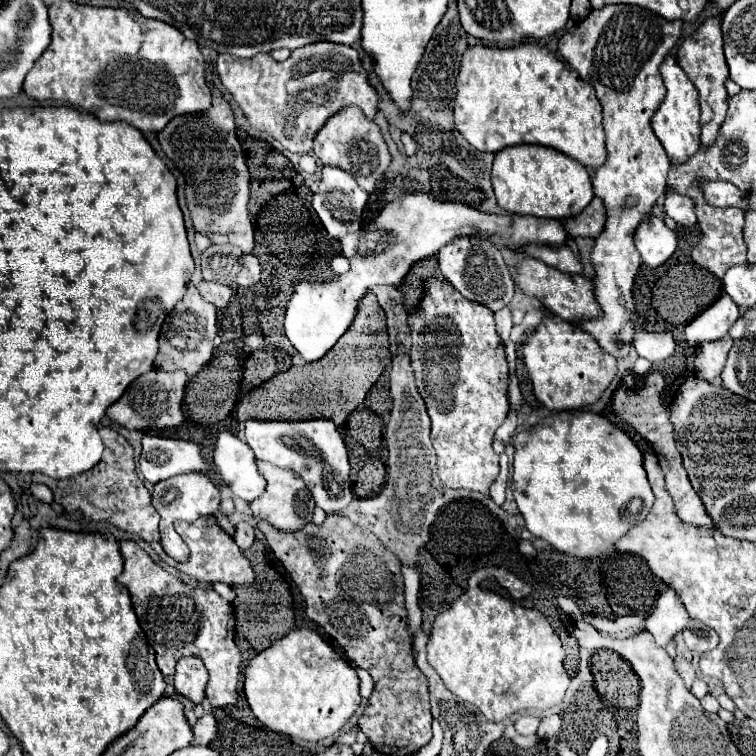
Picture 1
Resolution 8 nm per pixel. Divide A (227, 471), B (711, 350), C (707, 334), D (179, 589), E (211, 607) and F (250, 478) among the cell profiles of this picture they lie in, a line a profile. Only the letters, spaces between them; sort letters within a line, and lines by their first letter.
A F
B
C
D E

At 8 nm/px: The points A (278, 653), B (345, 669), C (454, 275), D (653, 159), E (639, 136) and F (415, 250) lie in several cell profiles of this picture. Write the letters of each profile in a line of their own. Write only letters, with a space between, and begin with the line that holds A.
A B
C
D E
F

